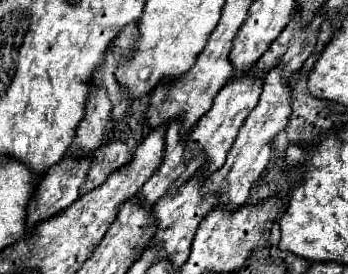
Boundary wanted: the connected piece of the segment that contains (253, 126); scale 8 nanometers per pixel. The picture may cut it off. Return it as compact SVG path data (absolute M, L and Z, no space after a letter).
M275 67L275 71L269 71L265 85L263 85L263 93L261 99L257 103L257 107L251 111L251 115L245 119L245 123L239 129L239 135L233 143L233 147L227 153L227 161L225 165L211 173L207 179L207 185L203 189L203 193L209 191L221 191L221 199L219 205L229 205L231 209L237 209L239 205L243 205L249 197L249 189L253 187L253 183L259 179L259 175L263 173L263 169L269 163L271 151L273 151L273 139L277 133L285 131L289 117L291 117L291 83L283 83L283 71L279 71Z

